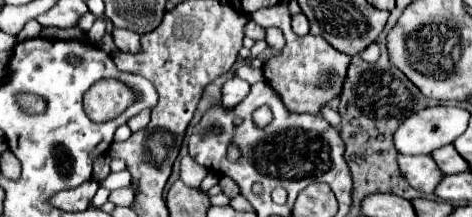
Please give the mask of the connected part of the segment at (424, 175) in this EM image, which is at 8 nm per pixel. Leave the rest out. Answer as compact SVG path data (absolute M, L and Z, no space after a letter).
M401 155L399 165L405 177L409 177L409 185L427 195L435 193L437 185L445 177L429 155Z

